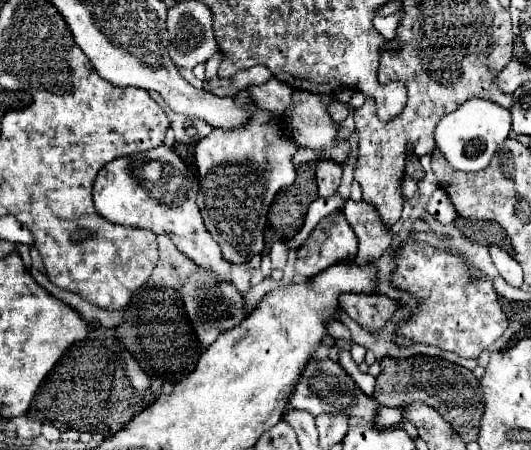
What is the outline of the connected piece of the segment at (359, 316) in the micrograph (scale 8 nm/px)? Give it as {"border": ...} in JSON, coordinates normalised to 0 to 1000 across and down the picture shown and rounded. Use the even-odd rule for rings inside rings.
{"border":[[[642,653],[642,684],[684,729],[718,733],[748,689],[755,671],[714,653]]]}

